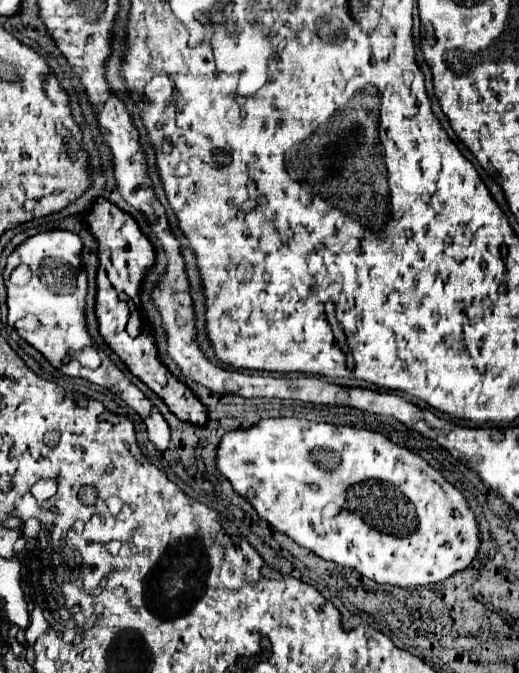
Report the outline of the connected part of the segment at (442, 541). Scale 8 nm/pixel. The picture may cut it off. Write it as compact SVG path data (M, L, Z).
M268 418L268 420L262 420L258 426L252 426L248 430L232 430L222 438L220 448L218 448L218 470L230 480L232 488L256 508L258 516L264 518L272 528L288 534L294 542L316 552L320 558L336 562L340 566L356 568L362 576L372 578L378 584L392 584L392 586L408 588L408 586L426 586L426 584L442 582L450 578L452 574L468 568L480 548L478 522L466 498L462 496L462 492L456 486L452 486L436 468L432 468L418 454L390 442L378 432L370 432L370 430L354 428L354 426L316 424L302 418Z

